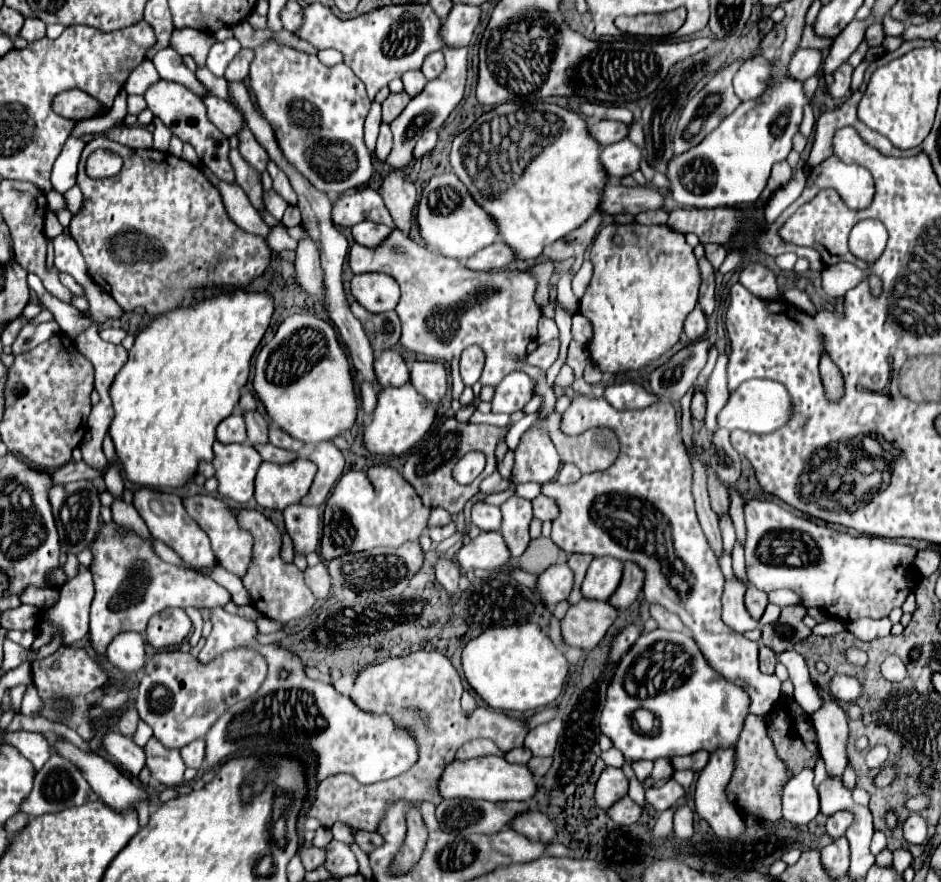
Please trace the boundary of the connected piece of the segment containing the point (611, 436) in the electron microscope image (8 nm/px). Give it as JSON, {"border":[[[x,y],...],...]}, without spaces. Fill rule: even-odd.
{"border":[[[563,413],[549,417],[549,433],[563,463],[575,463],[581,473],[603,471],[611,467],[619,455],[619,439],[609,427],[591,427],[579,435],[561,431]]]}

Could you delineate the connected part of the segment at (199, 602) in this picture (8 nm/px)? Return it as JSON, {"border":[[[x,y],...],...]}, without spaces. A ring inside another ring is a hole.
{"border":[[[115,521],[101,525],[95,541],[91,543],[91,553],[95,599],[91,605],[89,635],[93,641],[93,649],[101,655],[107,651],[107,645],[117,633],[145,633],[149,617],[167,607],[211,609],[223,607],[227,601],[231,601],[229,591],[217,585],[211,577],[165,563],[163,559],[159,559],[149,539],[139,537],[131,527],[117,525]]]}

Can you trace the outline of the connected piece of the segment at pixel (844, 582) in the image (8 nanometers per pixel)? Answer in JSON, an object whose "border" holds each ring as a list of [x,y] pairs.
{"border":[[[751,499],[745,505],[745,523],[745,561],[749,583],[757,589],[763,589],[765,593],[773,589],[791,589],[803,597],[807,607],[823,609],[839,621],[855,621],[861,617],[887,617],[891,609],[903,605],[905,597],[915,591],[921,581],[915,569],[917,549],[895,541],[867,535],[855,537],[847,531],[825,527],[825,523],[811,519],[809,515],[795,515],[793,511],[787,511],[781,505],[763,499]]]}

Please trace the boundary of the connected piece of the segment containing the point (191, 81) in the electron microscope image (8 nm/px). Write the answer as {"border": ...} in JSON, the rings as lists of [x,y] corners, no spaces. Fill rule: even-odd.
{"border":[[[171,47],[161,49],[161,51],[153,57],[153,65],[157,67],[161,79],[181,83],[181,85],[185,85],[189,91],[193,91],[193,93],[199,95],[199,97],[209,97],[209,95],[211,95],[209,89],[195,77],[195,73],[185,67],[183,57],[181,57],[175,49],[171,49]]]}

